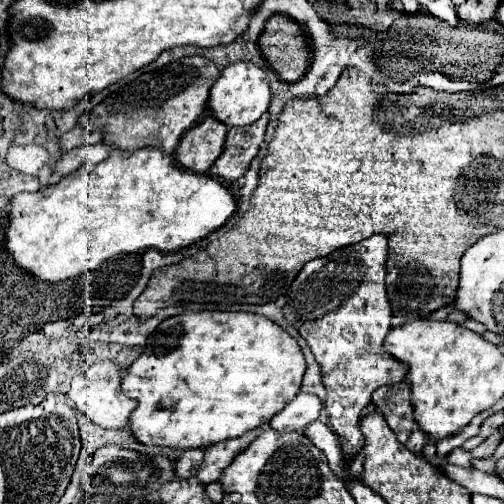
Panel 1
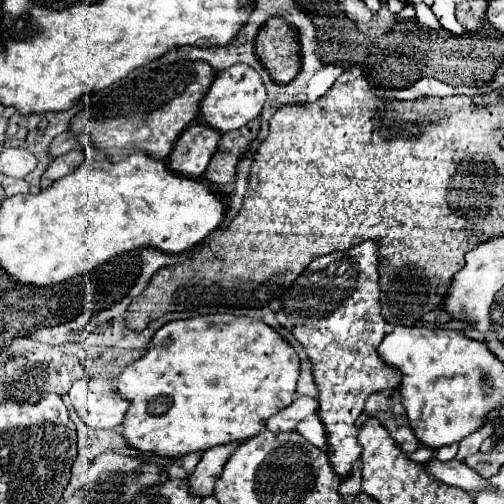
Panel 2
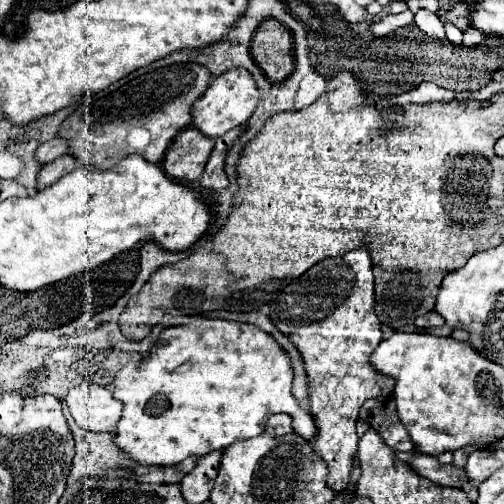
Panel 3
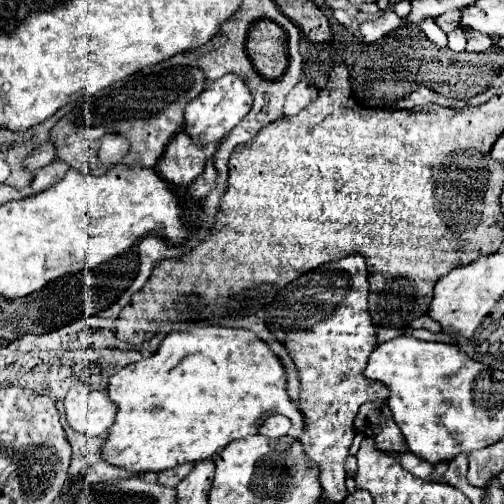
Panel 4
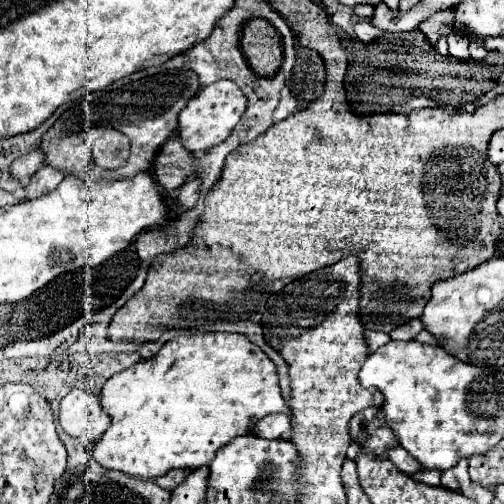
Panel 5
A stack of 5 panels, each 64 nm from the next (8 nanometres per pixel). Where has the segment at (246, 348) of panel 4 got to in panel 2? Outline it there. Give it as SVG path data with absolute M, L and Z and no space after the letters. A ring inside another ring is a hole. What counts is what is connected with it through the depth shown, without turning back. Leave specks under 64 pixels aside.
M206 314L168 322L154 334L146 356L128 364L116 380L116 392L130 402L120 434L130 448L160 458L180 458L190 452L206 452L214 446L254 438L266 428L270 416L292 404L298 372L300 360L292 346L256 318ZM308 416L298 424L298 434L302 434L306 440L310 440L316 448L326 450L326 434L324 434L324 424L316 416Z

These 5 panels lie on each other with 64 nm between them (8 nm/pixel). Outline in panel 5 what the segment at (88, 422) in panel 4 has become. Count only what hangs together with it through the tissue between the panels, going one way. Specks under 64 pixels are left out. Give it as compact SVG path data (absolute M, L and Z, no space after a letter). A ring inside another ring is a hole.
M70 390L58 410L58 426L80 440L98 440L110 424L110 416L104 414L100 398L82 390Z

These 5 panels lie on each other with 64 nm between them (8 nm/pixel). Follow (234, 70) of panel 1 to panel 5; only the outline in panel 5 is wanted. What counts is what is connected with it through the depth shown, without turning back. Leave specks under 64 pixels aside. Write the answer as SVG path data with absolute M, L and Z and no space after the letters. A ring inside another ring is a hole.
M218 80L210 86L200 88L200 92L186 104L186 108L178 116L178 138L182 148L186 148L192 154L200 154L204 150L218 146L230 136L232 128L240 122L244 110L246 96L232 80Z

